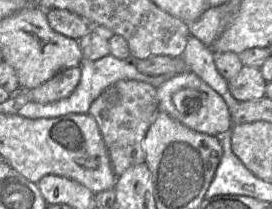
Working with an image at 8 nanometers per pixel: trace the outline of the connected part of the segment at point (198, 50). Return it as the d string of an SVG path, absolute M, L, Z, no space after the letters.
M190 34L182 59L188 71L196 74L213 88L227 103L230 115L238 109L239 101L229 90L228 81L219 73L214 62L214 52Z

